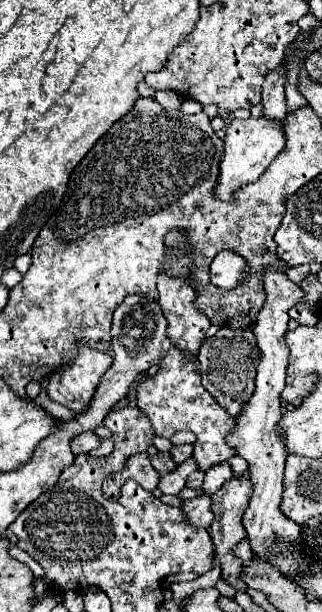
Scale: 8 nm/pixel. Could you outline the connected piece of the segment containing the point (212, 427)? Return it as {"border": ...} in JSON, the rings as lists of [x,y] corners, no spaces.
{"border":[[[171,348],[169,354],[161,360],[157,376],[145,380],[137,388],[137,400],[139,410],[149,418],[157,436],[171,438],[179,430],[191,430],[197,436],[193,458],[197,460],[199,470],[209,470],[211,466],[235,456],[235,450],[225,444],[225,436],[231,432],[235,420],[203,388],[197,364],[181,360],[181,352],[177,348]]]}

